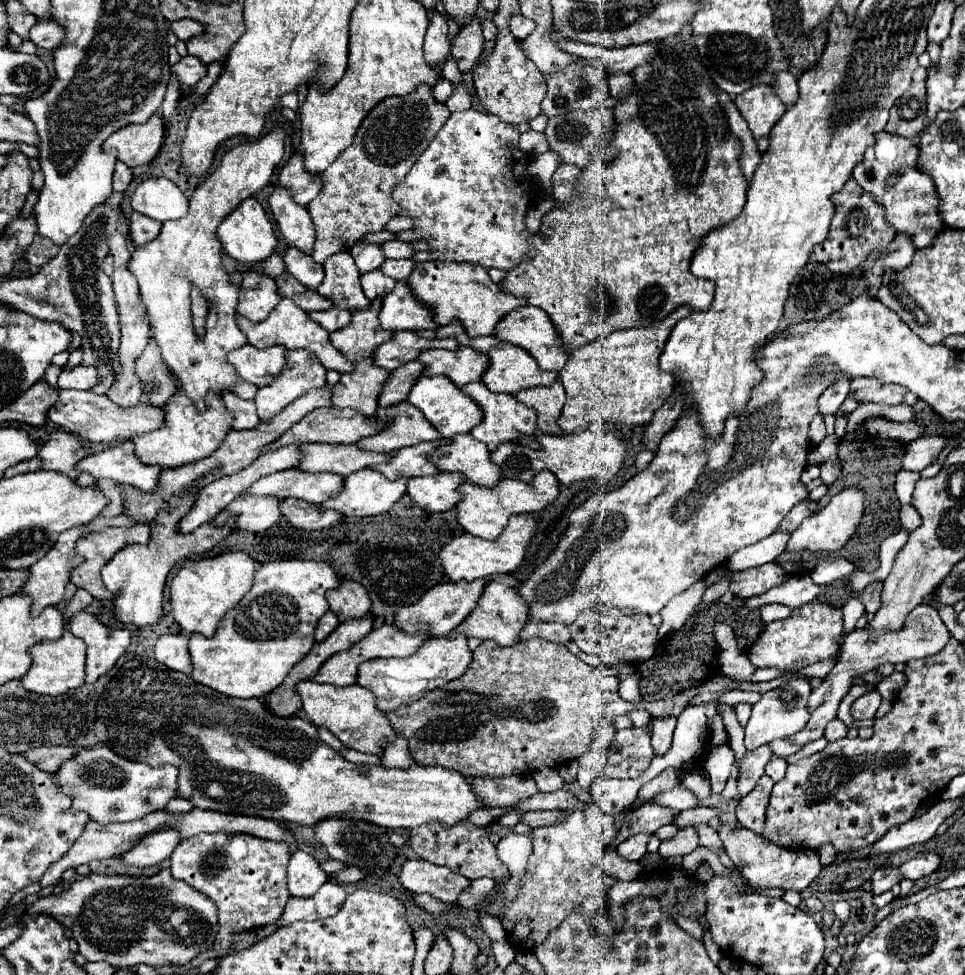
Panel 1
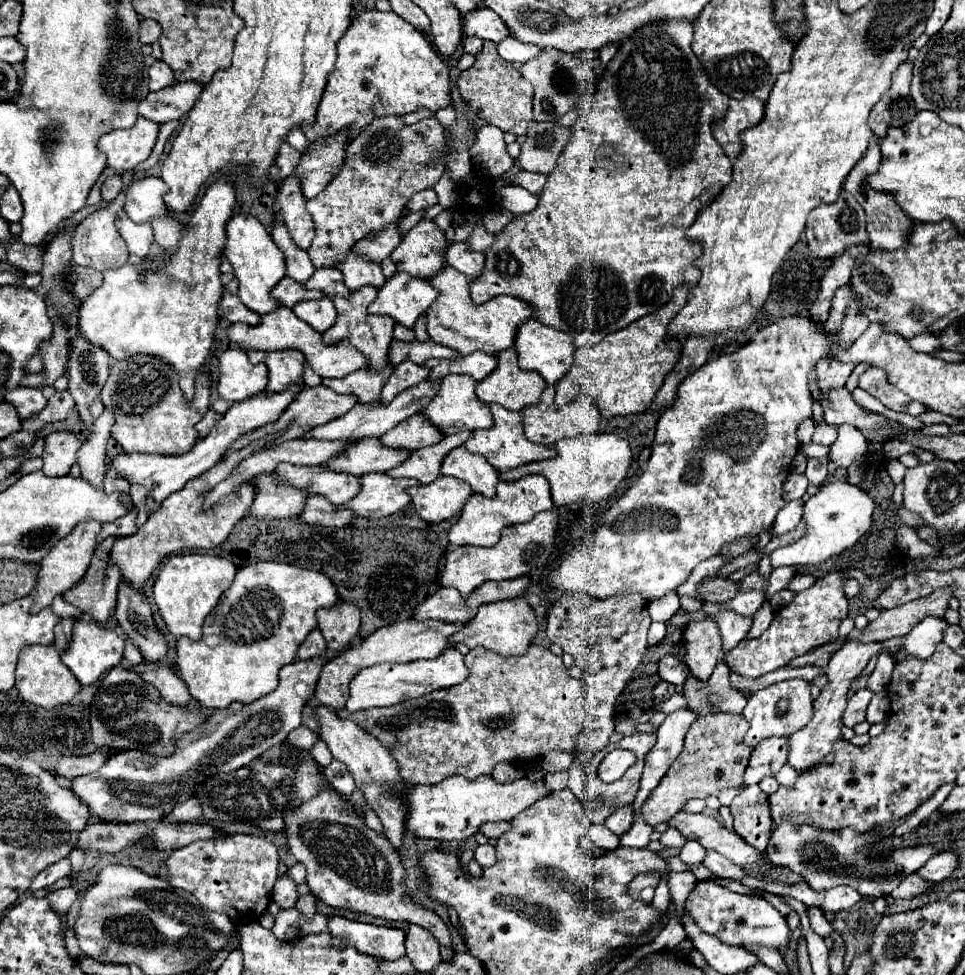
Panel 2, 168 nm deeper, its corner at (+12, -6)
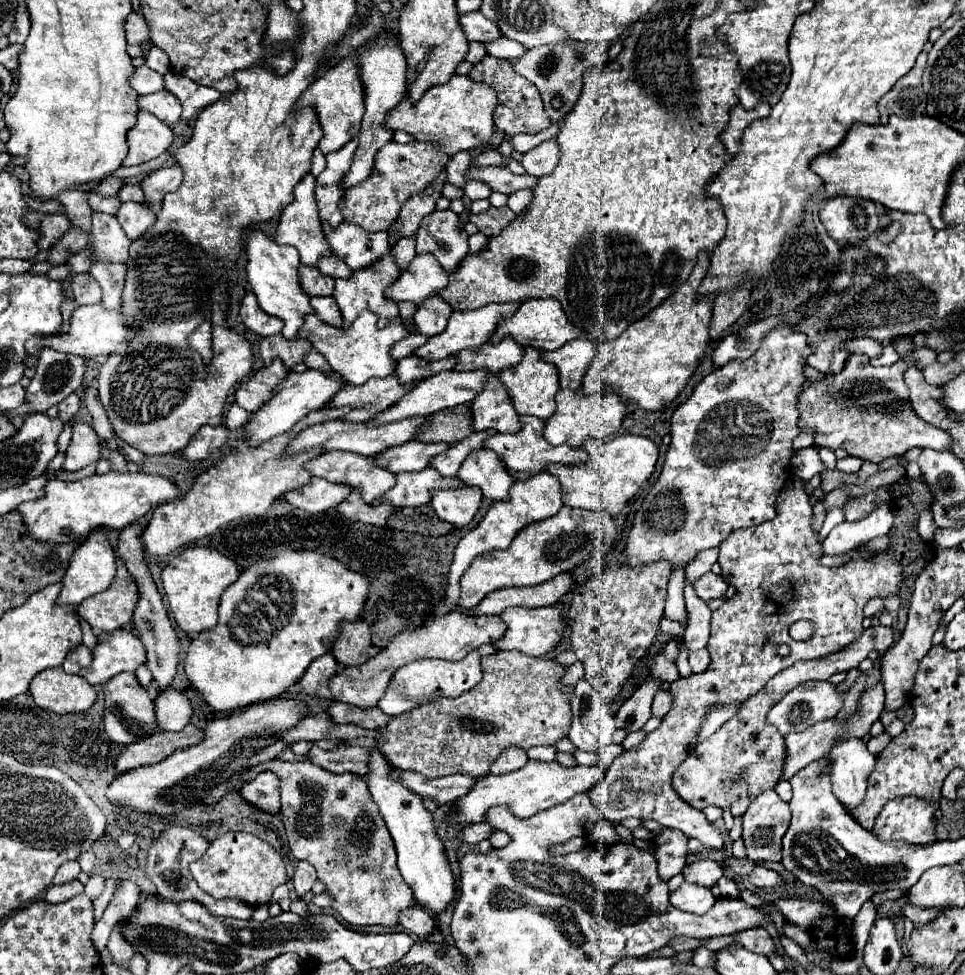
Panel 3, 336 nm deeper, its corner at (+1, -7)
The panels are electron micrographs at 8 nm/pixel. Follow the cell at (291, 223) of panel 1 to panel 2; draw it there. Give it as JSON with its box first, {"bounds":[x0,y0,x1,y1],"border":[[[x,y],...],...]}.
{"bounds":[276,175,314,249],"border":[[[292,175],[280,185],[276,203],[280,205],[280,213],[296,245],[300,249],[308,249],[314,239],[314,221],[306,209],[306,197],[302,193],[300,177]]]}

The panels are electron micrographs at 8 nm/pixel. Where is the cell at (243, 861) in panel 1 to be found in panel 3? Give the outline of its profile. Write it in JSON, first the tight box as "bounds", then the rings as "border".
{"bounds":[191,832,287,906],"border":[[[227,832],[215,838],[203,858],[191,862],[191,876],[201,890],[211,894],[217,900],[235,898],[249,906],[269,904],[271,894],[279,884],[287,882],[287,870],[283,856],[265,840],[249,832]]]}

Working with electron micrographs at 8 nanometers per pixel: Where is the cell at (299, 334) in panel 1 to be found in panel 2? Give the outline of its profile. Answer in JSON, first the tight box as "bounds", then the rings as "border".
{"bounds":[228,307,366,377],"border":[[[278,307],[266,315],[262,315],[258,325],[242,325],[234,323],[228,329],[228,337],[238,343],[242,349],[258,349],[258,351],[280,351],[280,349],[298,349],[304,353],[304,357],[310,361],[312,369],[320,377],[346,377],[352,371],[358,371],[366,367],[366,357],[348,343],[348,339],[342,339],[334,345],[328,345],[322,341],[322,335],[312,329],[308,323],[298,319],[290,307]]]}

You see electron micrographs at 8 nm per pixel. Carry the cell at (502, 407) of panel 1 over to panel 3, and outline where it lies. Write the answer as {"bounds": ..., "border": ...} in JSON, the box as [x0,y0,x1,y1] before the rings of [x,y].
{"bounds":[483,416,587,480],"border":[[[519,416],[519,418],[521,418],[519,420],[521,430],[519,432],[515,432],[515,434],[495,434],[495,436],[487,438],[487,442],[483,442],[485,448],[493,450],[503,460],[507,472],[515,480],[527,480],[527,478],[535,476],[549,462],[553,462],[553,464],[581,464],[581,462],[587,460],[587,452],[583,452],[581,448],[547,444],[545,438],[543,438],[543,420],[539,420],[535,416]]]}

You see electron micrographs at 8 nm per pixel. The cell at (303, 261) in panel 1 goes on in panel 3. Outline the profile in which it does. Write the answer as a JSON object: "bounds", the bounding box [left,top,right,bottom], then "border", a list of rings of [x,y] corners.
{"bounds":[275,172,331,266],"border":[[[307,172],[307,176],[303,176],[299,180],[299,186],[295,186],[295,194],[293,194],[291,204],[287,208],[283,208],[283,214],[279,216],[277,234],[275,234],[277,244],[287,244],[287,246],[297,248],[297,252],[301,256],[301,264],[305,264],[305,266],[317,266],[319,258],[327,258],[327,252],[331,252],[329,244],[323,236],[321,222],[317,218],[313,188],[315,188],[315,178],[313,178],[311,172]]]}

